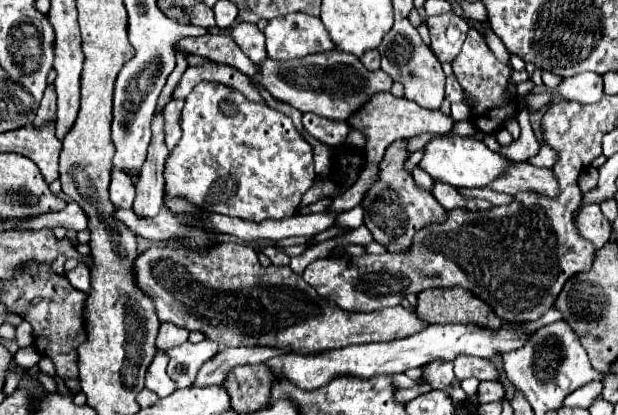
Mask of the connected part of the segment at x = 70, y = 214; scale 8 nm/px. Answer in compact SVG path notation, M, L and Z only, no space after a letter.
M70 200L64 210L36 216L36 218L32 218L30 222L20 224L20 226L22 226L22 228L32 228L32 230L34 230L34 228L46 228L46 226L50 226L50 228L64 226L64 228L68 228L68 230L80 232L80 230L88 230L88 224L90 224L88 214L82 210L82 206L80 206L78 202Z

